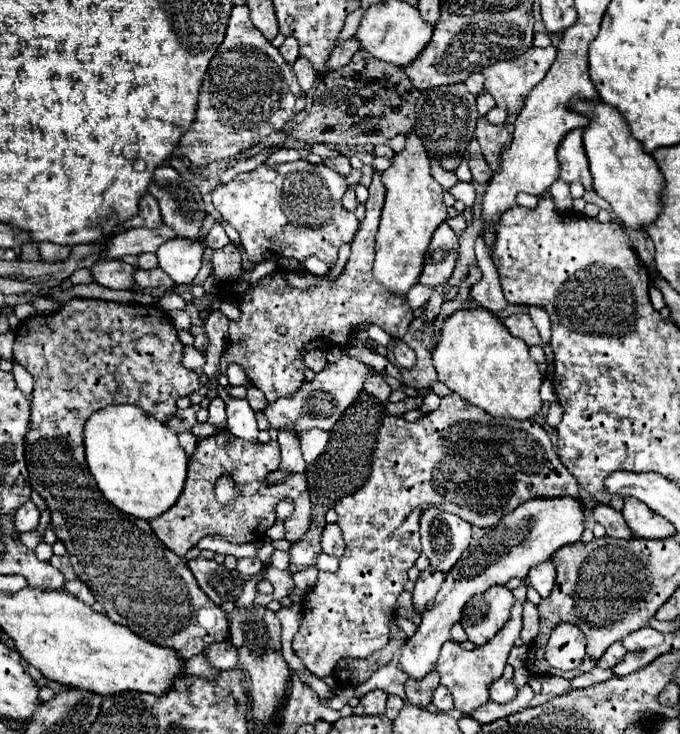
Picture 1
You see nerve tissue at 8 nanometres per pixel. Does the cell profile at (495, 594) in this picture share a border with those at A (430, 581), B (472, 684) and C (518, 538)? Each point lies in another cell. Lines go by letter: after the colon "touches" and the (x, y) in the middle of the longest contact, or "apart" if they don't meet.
A: apart
B: touches (501, 627)
C: touches (476, 594)

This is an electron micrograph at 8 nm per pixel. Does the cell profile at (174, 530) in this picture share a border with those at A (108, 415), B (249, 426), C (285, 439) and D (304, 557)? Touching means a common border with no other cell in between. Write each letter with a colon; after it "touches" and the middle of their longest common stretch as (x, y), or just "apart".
A: touches (180, 492)
B: touches (239, 437)
C: touches (280, 458)
D: touches (304, 534)

